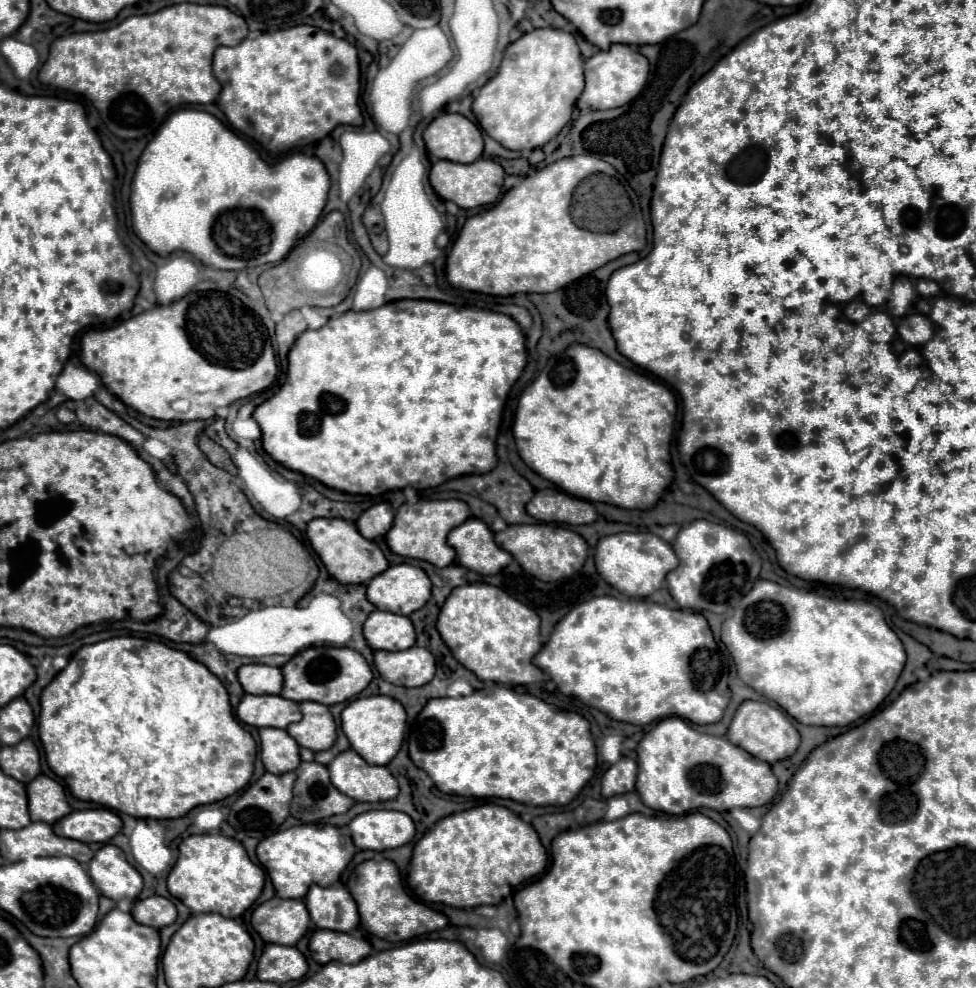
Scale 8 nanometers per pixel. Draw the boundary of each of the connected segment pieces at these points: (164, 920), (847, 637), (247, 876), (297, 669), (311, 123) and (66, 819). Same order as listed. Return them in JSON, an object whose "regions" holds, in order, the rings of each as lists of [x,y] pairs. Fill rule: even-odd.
{"regions":[[[[155,894],[145,900],[135,900],[131,916],[139,924],[145,924],[151,928],[163,928],[163,926],[169,926],[175,922],[177,910],[171,900]]],[[[757,580],[733,616],[723,622],[721,642],[733,656],[739,678],[759,694],[777,702],[801,724],[847,726],[873,712],[893,690],[903,666],[905,650],[897,634],[887,626],[883,612],[862,600],[819,595],[814,590]]],[[[195,834],[181,842],[179,858],[167,876],[167,890],[179,898],[193,914],[217,912],[227,918],[237,918],[249,910],[263,890],[265,874],[253,864],[245,848],[221,834]]],[[[319,646],[319,648],[307,648],[299,654],[295,654],[283,668],[285,684],[281,690],[281,696],[295,702],[313,700],[325,706],[345,702],[349,698],[355,698],[359,692],[367,688],[373,674],[367,664],[367,660],[351,648],[335,648],[335,646]]],[[[293,26],[290,28],[270,30],[268,32],[250,31],[247,38],[237,44],[237,46],[219,46],[215,50],[213,56],[213,72],[217,76],[217,80],[221,82],[221,92],[217,98],[217,106],[225,112],[229,124],[241,132],[245,138],[257,142],[261,149],[271,152],[273,155],[280,155],[283,152],[291,151],[295,146],[303,146],[303,144],[313,144],[321,138],[325,138],[335,126],[339,124],[351,124],[351,126],[359,126],[363,124],[363,116],[361,110],[357,106],[357,96],[359,96],[359,60],[357,60],[357,50],[353,44],[349,44],[347,40],[335,38],[329,32],[323,32],[315,26]]],[[[105,808],[99,810],[73,810],[53,824],[55,834],[73,838],[79,842],[107,842],[119,830],[123,822],[121,818]]]]}

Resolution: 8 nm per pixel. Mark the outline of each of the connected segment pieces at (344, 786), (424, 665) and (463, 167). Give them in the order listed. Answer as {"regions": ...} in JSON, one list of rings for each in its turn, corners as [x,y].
{"regions":[[[[345,750],[327,766],[331,784],[355,802],[383,802],[399,794],[397,780],[385,766],[367,764],[355,750]]],[[[411,646],[403,652],[377,650],[373,662],[379,674],[395,686],[415,688],[427,684],[435,676],[433,654],[419,646]]],[[[479,158],[471,164],[457,164],[457,162],[447,162],[447,160],[437,160],[431,166],[431,172],[429,172],[429,182],[431,182],[433,190],[437,192],[437,196],[441,196],[443,200],[451,200],[459,208],[465,208],[465,210],[493,204],[501,194],[503,178],[505,178],[503,168],[497,162],[487,160],[487,158]]]]}

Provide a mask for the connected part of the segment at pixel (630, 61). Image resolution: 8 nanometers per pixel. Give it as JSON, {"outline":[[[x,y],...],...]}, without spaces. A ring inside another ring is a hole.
{"outline":[[[611,46],[607,52],[597,52],[589,60],[585,60],[585,90],[581,94],[581,102],[585,102],[593,110],[611,110],[625,106],[633,100],[647,82],[649,62],[631,46]]]}

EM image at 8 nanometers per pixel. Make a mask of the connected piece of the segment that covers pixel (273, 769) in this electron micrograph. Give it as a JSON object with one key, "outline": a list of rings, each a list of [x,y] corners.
{"outline":[[[259,728],[261,760],[271,774],[285,774],[301,764],[299,744],[279,728]]]}

